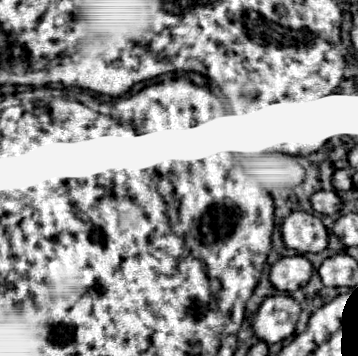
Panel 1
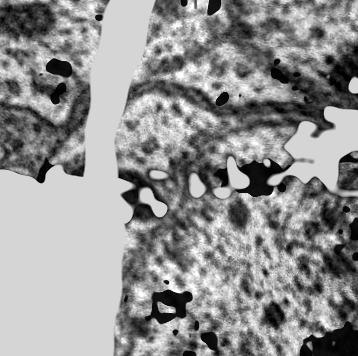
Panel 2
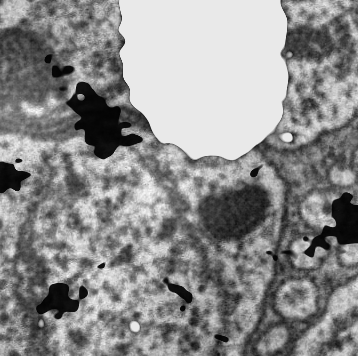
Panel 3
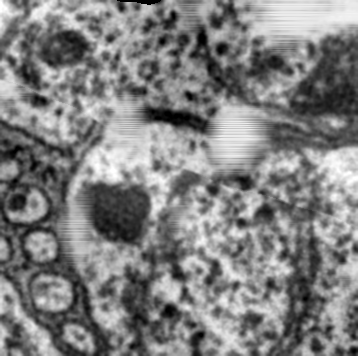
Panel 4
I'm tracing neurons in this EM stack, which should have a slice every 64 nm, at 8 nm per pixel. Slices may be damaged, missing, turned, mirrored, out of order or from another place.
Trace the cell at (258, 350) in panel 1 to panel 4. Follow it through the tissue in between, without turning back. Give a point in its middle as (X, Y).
(76, 337)

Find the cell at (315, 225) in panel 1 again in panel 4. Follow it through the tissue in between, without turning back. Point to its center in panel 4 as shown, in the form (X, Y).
(27, 206)

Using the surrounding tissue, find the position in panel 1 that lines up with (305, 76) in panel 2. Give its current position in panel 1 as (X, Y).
(53, 59)

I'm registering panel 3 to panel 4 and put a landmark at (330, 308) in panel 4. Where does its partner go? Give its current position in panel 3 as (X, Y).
(14, 314)

